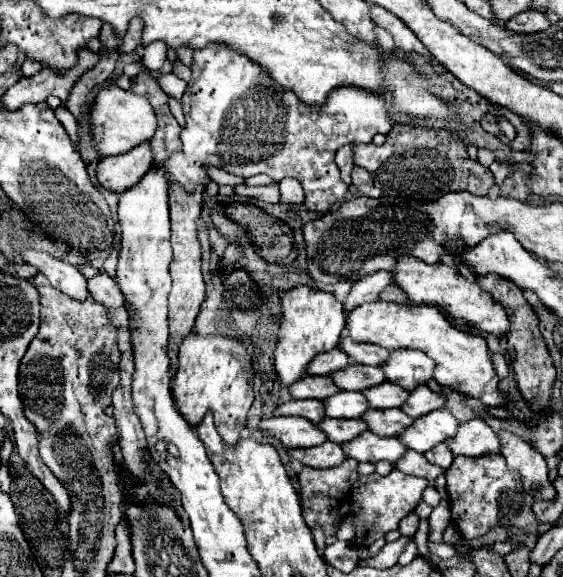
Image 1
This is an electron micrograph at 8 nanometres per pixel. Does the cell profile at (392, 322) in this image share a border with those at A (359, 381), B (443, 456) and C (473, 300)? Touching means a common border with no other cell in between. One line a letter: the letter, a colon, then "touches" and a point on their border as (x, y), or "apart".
A: apart
B: apart
C: touches (435, 307)

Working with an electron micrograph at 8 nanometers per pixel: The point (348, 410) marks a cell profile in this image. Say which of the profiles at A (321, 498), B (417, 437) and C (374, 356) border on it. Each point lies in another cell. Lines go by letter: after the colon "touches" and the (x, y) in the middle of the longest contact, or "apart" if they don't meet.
A: apart
B: apart
C: apart

